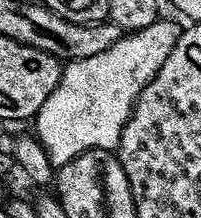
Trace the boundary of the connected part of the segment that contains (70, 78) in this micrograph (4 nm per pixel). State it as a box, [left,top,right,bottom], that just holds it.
[34,18,181,164]

